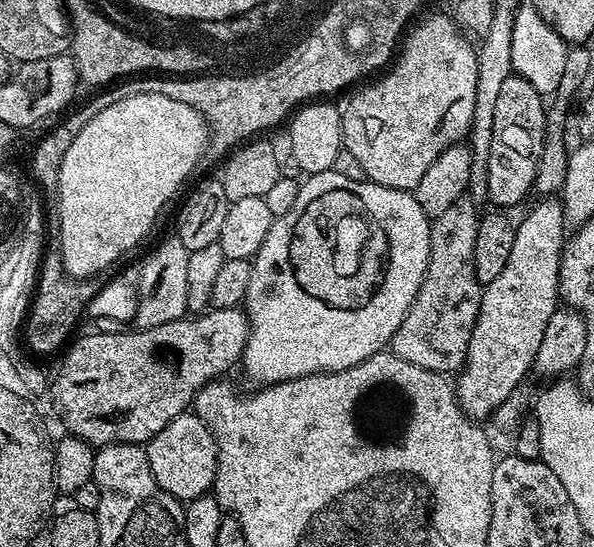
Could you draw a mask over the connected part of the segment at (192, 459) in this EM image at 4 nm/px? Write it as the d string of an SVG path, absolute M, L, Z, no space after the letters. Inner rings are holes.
M184 414L173 418L173 422L169 422L161 434L147 441L145 447L153 478L157 478L161 490L173 494L173 498L186 502L198 496L206 496L212 491L219 451L215 449L215 440L201 417Z

